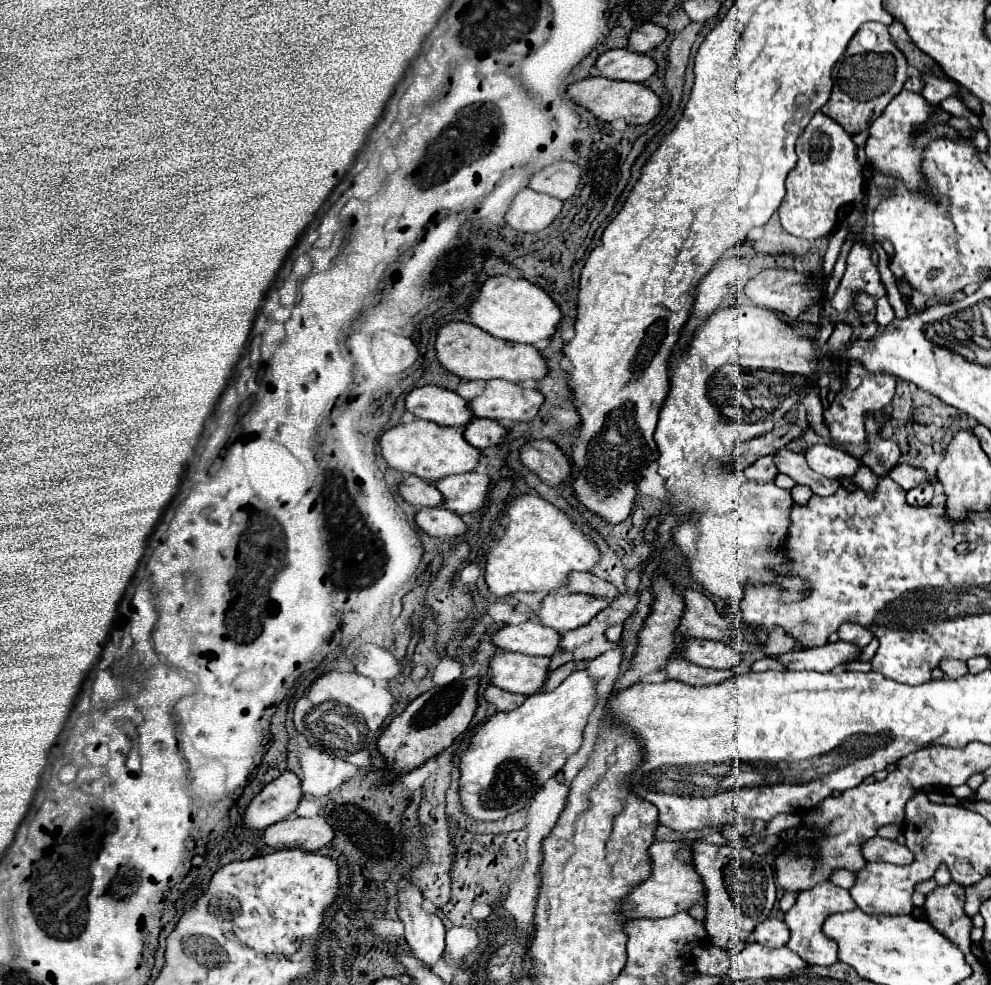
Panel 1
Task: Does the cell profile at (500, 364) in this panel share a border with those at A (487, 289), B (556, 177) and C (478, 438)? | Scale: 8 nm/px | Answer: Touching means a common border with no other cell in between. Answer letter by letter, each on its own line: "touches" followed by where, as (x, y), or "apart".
A: touches (496, 336)
B: apart
C: apart

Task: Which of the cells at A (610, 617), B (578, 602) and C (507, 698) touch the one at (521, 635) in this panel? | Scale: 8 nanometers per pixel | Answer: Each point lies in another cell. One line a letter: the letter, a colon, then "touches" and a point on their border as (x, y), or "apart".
A: touches (560, 645)
B: touches (547, 626)
C: apart

